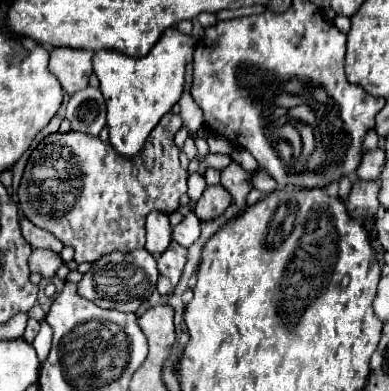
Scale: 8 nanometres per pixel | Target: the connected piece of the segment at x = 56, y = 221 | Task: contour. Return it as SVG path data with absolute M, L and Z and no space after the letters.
M167 113L161 123L151 131L145 147L139 155L123 157L111 143L103 143L99 137L81 135L75 131L53 133L45 137L31 153L19 185L19 205L29 221L37 227L53 233L65 247L73 247L73 261L93 263L111 251L135 251L145 245L145 217L151 211L173 213L179 209L179 197L187 191L187 171L181 169L179 149L173 143L175 133L181 129L181 117Z

